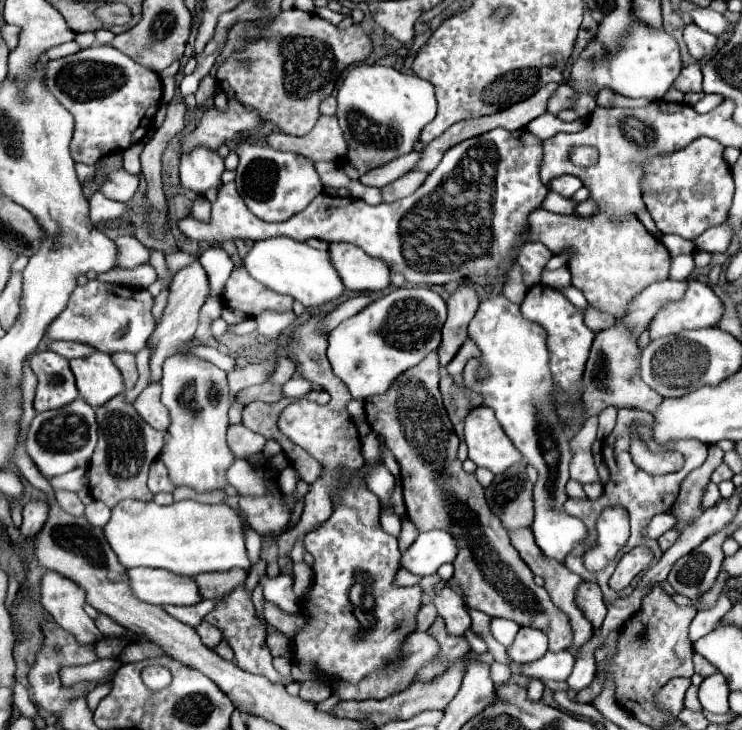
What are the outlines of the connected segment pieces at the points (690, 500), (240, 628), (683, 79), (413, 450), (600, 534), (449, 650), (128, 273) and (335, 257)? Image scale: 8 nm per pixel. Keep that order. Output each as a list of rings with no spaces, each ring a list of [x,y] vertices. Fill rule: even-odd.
[[[710,445],[708,447],[708,459],[704,461],[704,465],[700,469],[694,469],[682,483],[680,487],[680,495],[676,499],[676,503],[672,505],[670,513],[678,519],[676,529],[682,531],[688,523],[692,523],[694,519],[698,519],[702,515],[702,495],[704,489],[710,481],[712,471],[722,463],[724,451],[718,445]]]
[[[244,587],[234,589],[228,597],[220,599],[216,603],[216,607],[204,617],[204,621],[212,623],[214,627],[218,627],[222,631],[224,639],[234,649],[234,655],[236,655],[234,659],[236,659],[236,665],[240,669],[244,669],[248,673],[254,673],[254,675],[264,675],[272,683],[288,685],[288,683],[294,681],[292,677],[280,677],[280,673],[276,673],[276,669],[272,667],[272,655],[270,655],[268,645],[266,645],[266,623],[256,615],[256,607],[252,603],[252,593],[250,591],[246,591]]]
[[[694,63],[694,65],[688,65],[682,69],[680,77],[674,81],[674,87],[684,91],[684,93],[700,93],[702,91],[702,71],[700,71],[700,65]]]
[[[430,353],[420,365],[400,375],[388,393],[364,401],[372,431],[384,439],[384,445],[400,465],[408,519],[418,531],[444,529],[458,541],[454,581],[460,585],[470,609],[478,609],[490,617],[512,619],[522,627],[528,625],[546,631],[548,625],[550,651],[568,649],[572,645],[568,617],[554,607],[546,589],[534,583],[534,575],[512,547],[508,531],[490,511],[484,499],[484,487],[458,461],[460,437],[452,429],[438,383],[438,353]]]
[[[621,506],[603,510],[596,521],[596,545],[584,553],[584,567],[598,571],[606,567],[630,537],[629,516]]]
[[[438,617],[434,621],[434,625],[428,629],[428,633],[432,633],[438,643],[440,643],[440,653],[434,657],[434,661],[430,661],[416,677],[416,681],[428,681],[434,679],[436,675],[440,675],[442,671],[446,671],[456,659],[464,657],[470,651],[470,645],[464,637],[454,637],[446,631],[444,621]]]
[[[150,263],[148,265],[138,265],[134,269],[116,267],[116,269],[110,269],[108,273],[96,275],[98,281],[124,285],[124,287],[132,287],[132,289],[146,289],[148,285],[152,285],[156,281],[156,277],[158,275],[156,275],[156,271],[154,271],[154,267]]]
[[[330,243],[330,257],[348,291],[382,291],[390,285],[388,265],[376,257],[368,257],[356,245]]]

